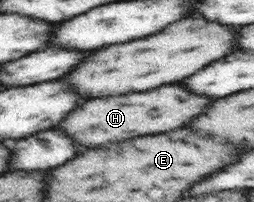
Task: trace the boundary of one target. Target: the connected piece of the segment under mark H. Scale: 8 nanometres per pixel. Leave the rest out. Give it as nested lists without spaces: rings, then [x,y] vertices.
[[[162,86],[150,92],[132,92],[126,96],[114,96],[114,98],[98,98],[88,100],[76,110],[66,116],[56,128],[68,134],[74,142],[82,146],[100,146],[110,140],[128,140],[134,136],[146,136],[146,134],[160,134],[174,128],[180,128],[188,124],[194,116],[198,116],[212,98],[196,96],[180,86]]]

